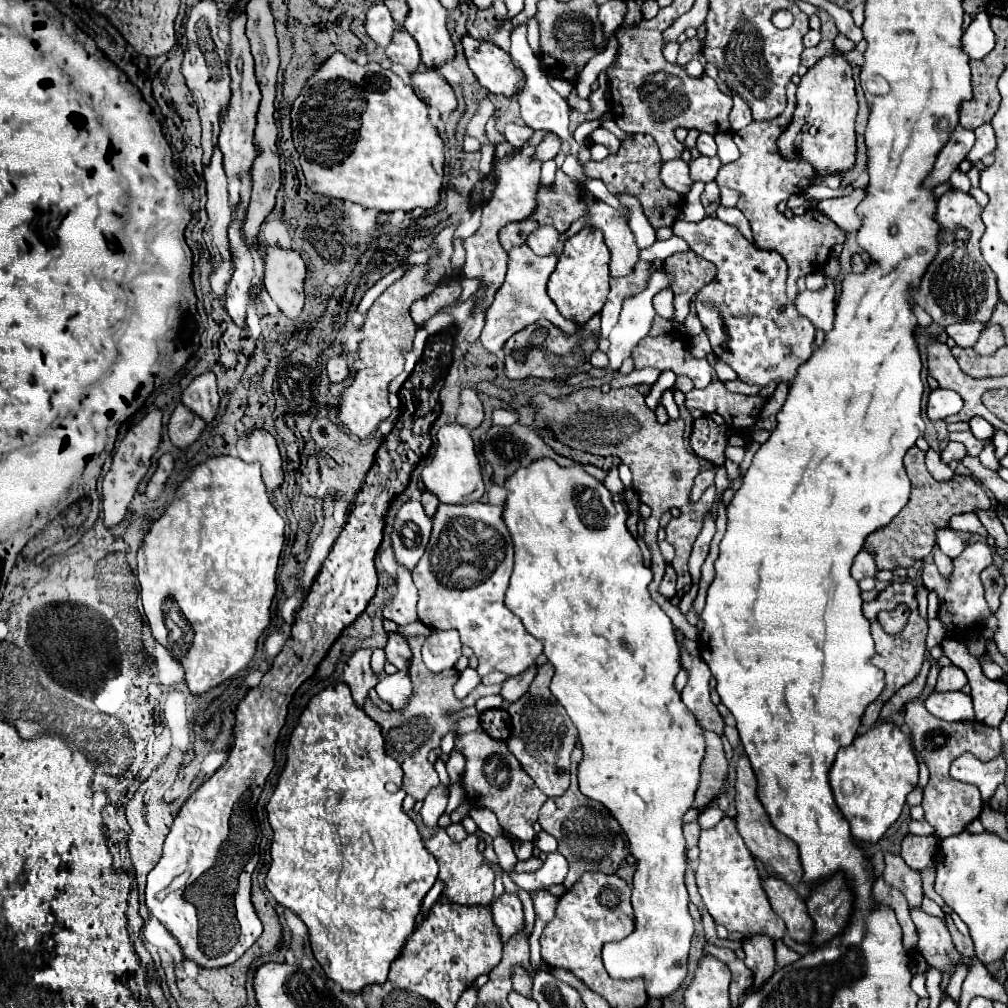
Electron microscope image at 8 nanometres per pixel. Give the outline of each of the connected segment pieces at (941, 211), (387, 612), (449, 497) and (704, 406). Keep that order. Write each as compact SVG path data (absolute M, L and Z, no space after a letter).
M946 191L936 205L936 223L938 235L944 251L928 265L922 281L910 291L914 303L918 303L940 327L964 321L982 321L986 323L1000 299L996 275L982 259L980 239L984 235L984 223L980 219L982 207L970 193Z
M398 565L396 585L398 585L396 595L382 609L384 619L390 619L390 621L394 621L398 625L406 625L406 623L418 621L418 617L416 617L418 595L416 595L416 587L412 583L412 571L406 569L404 565Z
M446 423L438 429L436 449L432 459L422 469L422 481L428 491L432 491L440 503L470 503L479 501L484 495L484 481L480 471L480 461L474 449L470 431L460 423Z
M722 381L710 383L706 389L692 389L686 393L686 409L702 409L704 413L718 413L724 417L726 425L732 429L750 429L766 399L760 395L746 397L726 391Z

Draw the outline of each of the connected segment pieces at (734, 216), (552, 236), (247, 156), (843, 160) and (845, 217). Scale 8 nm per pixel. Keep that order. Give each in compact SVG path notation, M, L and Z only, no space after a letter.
M718 207L716 209L716 215L720 221L726 221L728 225L734 225L740 229L740 233L752 241L752 231L750 231L750 225L746 223L746 217L742 215L742 211L738 207Z
M538 227L528 235L526 245L536 253L536 255L550 255L558 251L558 231L554 227Z
M240 11L236 17L230 21L230 91L232 97L222 111L220 117L220 137L218 137L218 147L224 153L224 171L226 175L236 175L240 177L242 173L250 171L254 157L258 155L258 149L254 147L254 125L256 125L256 111L258 111L258 99L260 91L254 79L254 59L248 47L248 37L246 37L246 13Z
M840 53L822 57L812 69L808 69L806 77L802 77L796 99L798 107L794 111L794 119L790 127L782 133L782 139L778 139L778 149L782 151L782 157L802 157L814 165L818 175L852 169L856 151L854 119L858 111L858 101L854 93L852 67L846 57Z
M860 187L860 189L854 189L854 193L848 195L848 197L822 199L816 209L820 209L838 227L842 227L846 233L850 233L850 231L856 231L860 227L860 223L862 223L856 209L858 209L858 205L862 203L864 197L866 197L866 189Z

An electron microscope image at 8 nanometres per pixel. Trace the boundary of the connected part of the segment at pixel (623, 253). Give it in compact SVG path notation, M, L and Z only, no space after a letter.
M592 201L588 207L586 227L600 229L604 233L604 243L610 251L610 275L624 277L628 275L638 261L638 247L634 243L634 235L624 221L624 217L608 207L602 201Z

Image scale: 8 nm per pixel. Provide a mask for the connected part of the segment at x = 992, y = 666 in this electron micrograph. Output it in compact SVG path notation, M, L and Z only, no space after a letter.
M980 655L978 657L978 661L980 661L980 665L982 665L982 671L984 671L984 675L988 677L988 679L992 679L992 681L998 681L1002 675L1004 675L1004 671L994 663L994 661L990 661L986 655Z

